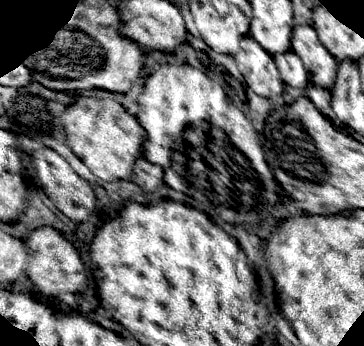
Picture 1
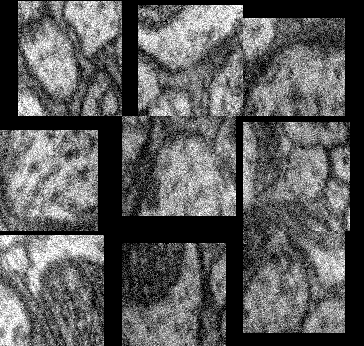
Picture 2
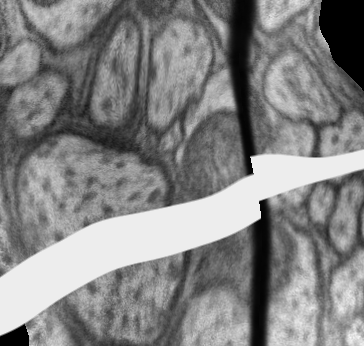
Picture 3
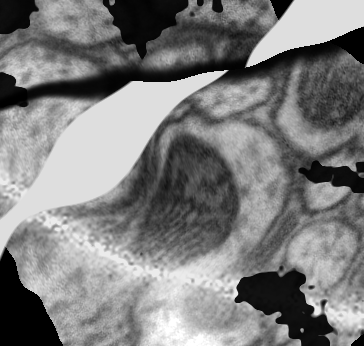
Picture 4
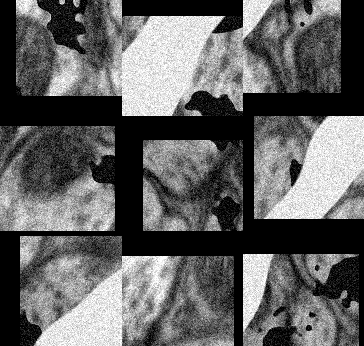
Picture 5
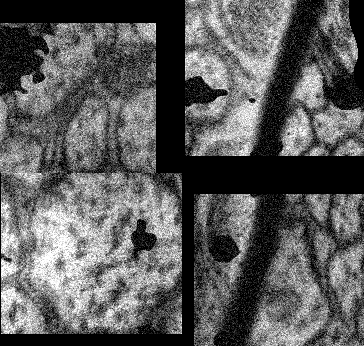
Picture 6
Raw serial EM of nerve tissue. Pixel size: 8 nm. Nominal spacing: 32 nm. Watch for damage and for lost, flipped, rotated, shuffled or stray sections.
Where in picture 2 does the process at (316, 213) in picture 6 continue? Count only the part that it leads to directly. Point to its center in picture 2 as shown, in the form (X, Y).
(337, 194)

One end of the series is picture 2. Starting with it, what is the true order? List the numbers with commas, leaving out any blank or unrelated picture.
2, 3, 1, 5, 4, 6

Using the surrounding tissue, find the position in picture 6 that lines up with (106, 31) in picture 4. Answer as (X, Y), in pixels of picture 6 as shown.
(32, 166)

